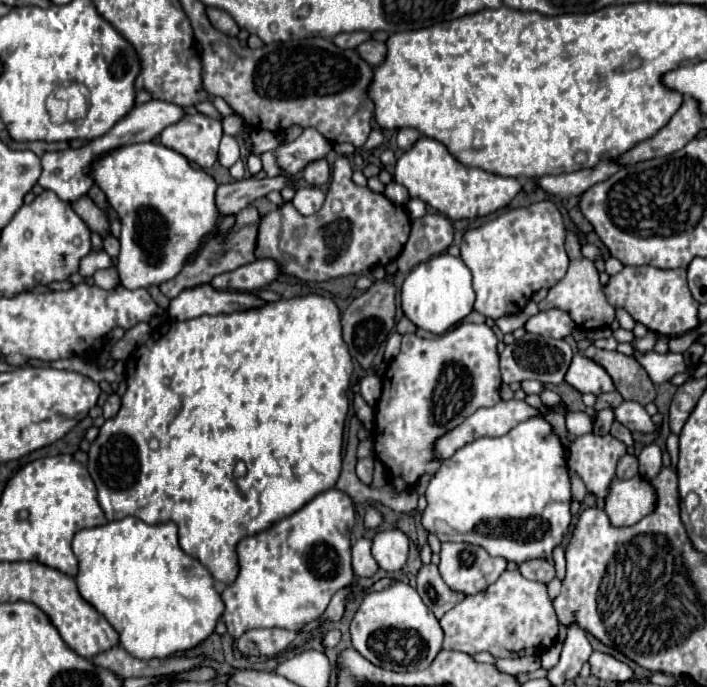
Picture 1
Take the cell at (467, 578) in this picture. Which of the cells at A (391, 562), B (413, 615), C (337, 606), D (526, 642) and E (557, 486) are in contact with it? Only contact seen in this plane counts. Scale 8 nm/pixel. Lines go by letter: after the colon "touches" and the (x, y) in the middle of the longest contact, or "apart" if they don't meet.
A: apart
B: apart
C: apart
D: touches (488, 586)
E: touches (479, 546)

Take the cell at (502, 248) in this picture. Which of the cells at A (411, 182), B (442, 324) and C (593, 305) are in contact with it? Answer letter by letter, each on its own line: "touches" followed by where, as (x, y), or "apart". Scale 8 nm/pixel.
A: touches (497, 213)
B: touches (471, 280)
C: touches (568, 262)

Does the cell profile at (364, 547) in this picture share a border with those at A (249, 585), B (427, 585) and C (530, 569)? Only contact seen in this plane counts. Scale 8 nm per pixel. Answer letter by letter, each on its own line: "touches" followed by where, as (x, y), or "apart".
A: touches (351, 564)
B: apart
C: apart

